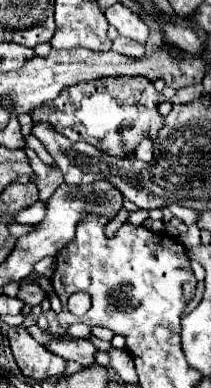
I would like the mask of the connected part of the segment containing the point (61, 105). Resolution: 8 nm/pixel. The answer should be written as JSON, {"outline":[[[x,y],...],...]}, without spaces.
{"outline":[[[107,78],[107,80],[91,80],[87,84],[75,84],[71,88],[67,88],[67,92],[61,92],[55,100],[47,102],[45,106],[37,108],[35,112],[31,112],[33,120],[49,120],[51,126],[67,136],[69,140],[87,140],[89,144],[93,144],[95,148],[99,148],[101,152],[127,152],[127,148],[137,148],[137,144],[141,142],[143,136],[157,136],[157,130],[163,126],[163,118],[157,112],[157,104],[159,104],[159,92],[155,90],[151,80],[143,80],[143,78]]]}

